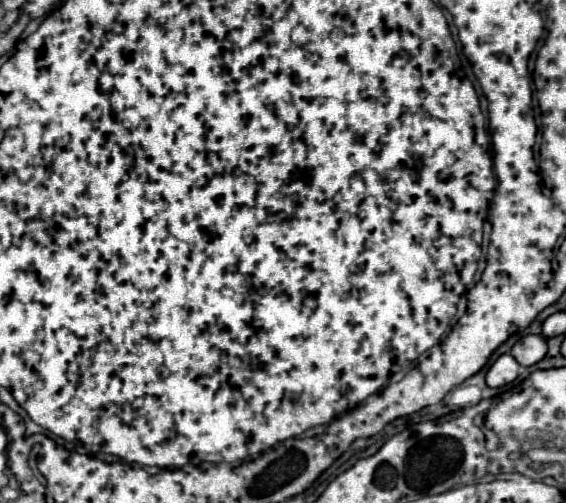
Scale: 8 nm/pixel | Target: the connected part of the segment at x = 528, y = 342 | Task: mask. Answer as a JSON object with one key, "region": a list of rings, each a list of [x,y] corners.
{"region":[[[526,336],[522,340],[518,340],[512,348],[512,356],[516,358],[518,364],[522,366],[532,366],[536,362],[540,362],[546,354],[548,346],[546,346],[546,340],[542,336]]]}

